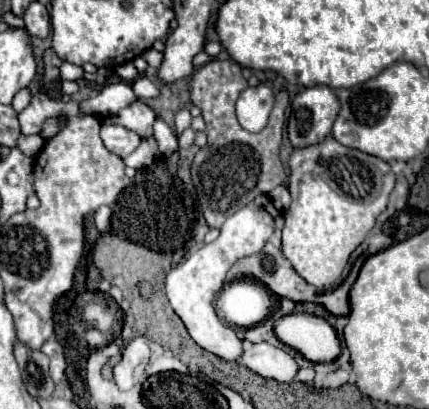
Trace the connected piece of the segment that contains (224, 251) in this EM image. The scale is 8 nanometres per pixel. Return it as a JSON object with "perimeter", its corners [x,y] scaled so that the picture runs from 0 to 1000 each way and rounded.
{"perimeter":[[[601,477],[587,496],[569,501],[564,511],[555,511],[541,531],[531,531],[522,540],[522,550],[513,555],[517,570],[508,575],[508,584],[476,599],[462,619],[452,619],[434,638],[420,638],[387,672],[392,736],[396,736],[401,756],[410,760],[410,770],[434,795],[443,824],[471,853],[480,853],[527,883],[555,883],[555,868],[564,868],[564,834],[550,824],[550,809],[536,795],[517,790],[513,775],[503,770],[499,726],[517,707],[517,697],[527,687],[527,667],[555,633],[583,628],[615,609],[615,599],[625,594],[634,570],[648,560],[643,555],[648,531],[653,531],[653,521],[634,506],[634,491],[615,477]]]}

